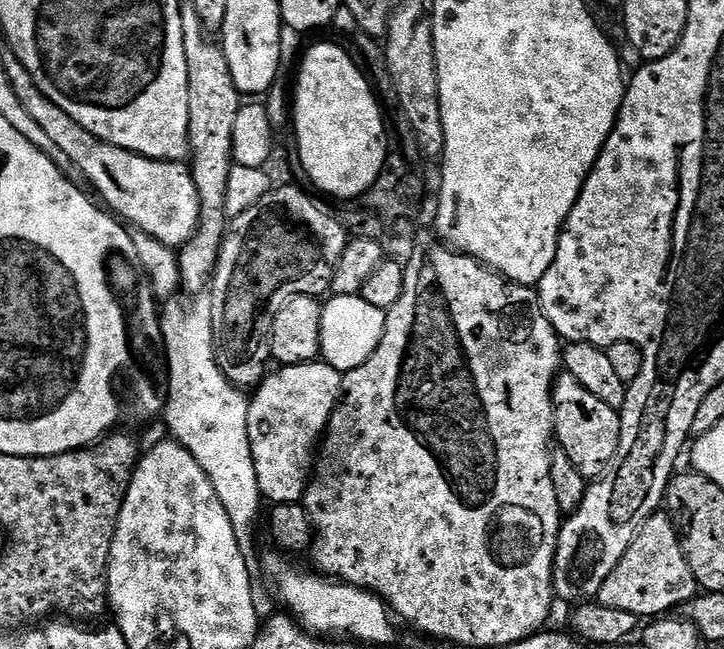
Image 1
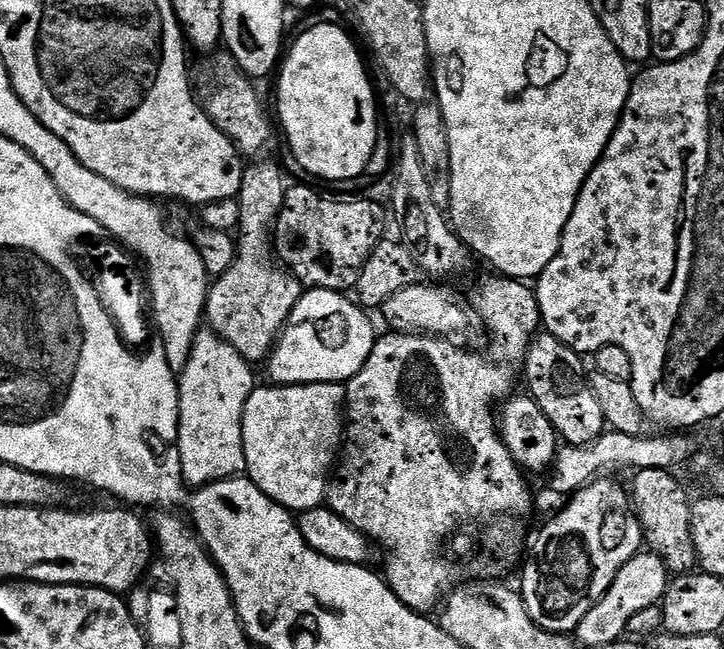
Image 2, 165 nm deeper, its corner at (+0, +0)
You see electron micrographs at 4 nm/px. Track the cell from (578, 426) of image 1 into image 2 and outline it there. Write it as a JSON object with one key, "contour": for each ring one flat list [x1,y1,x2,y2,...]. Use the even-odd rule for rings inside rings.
{"contour":[[540,334,529,344,522,365,522,380,528,383,527,395,531,396,534,402,538,402,538,406,542,406,542,414,546,414,546,418,550,418,557,436,565,445,586,446,592,444,606,431,604,415,598,406,598,398,594,398,592,393,589,373,587,371,584,373,584,364,580,360,583,360,581,353,575,352,573,348,562,342,558,342,558,338]]}

